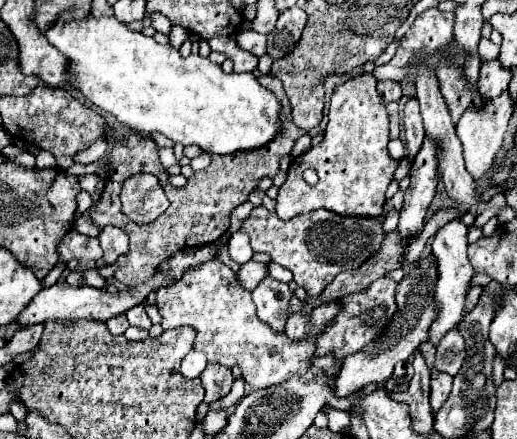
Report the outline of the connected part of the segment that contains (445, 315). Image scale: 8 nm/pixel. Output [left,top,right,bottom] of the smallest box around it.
[429,220,473,346]

